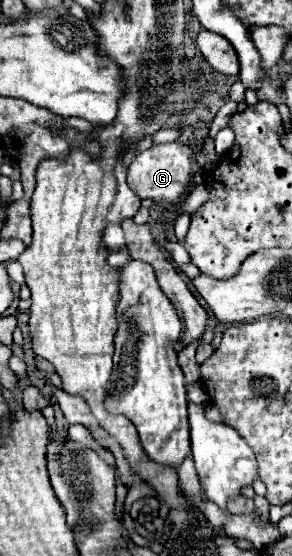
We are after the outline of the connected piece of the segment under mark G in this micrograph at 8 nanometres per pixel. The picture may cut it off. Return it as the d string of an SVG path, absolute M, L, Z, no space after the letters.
M172 142L172 144L154 144L152 148L140 152L128 170L128 186L140 196L150 198L154 202L170 202L178 204L192 182L190 170L194 166L194 150L192 146Z

